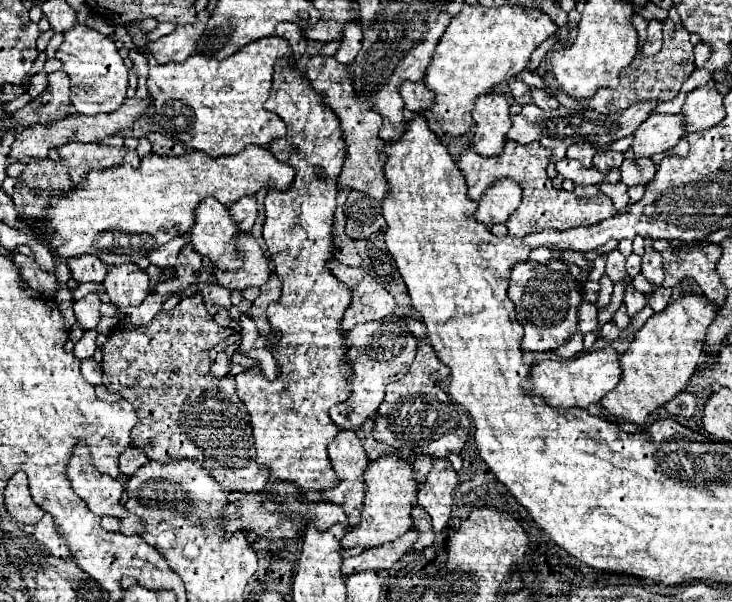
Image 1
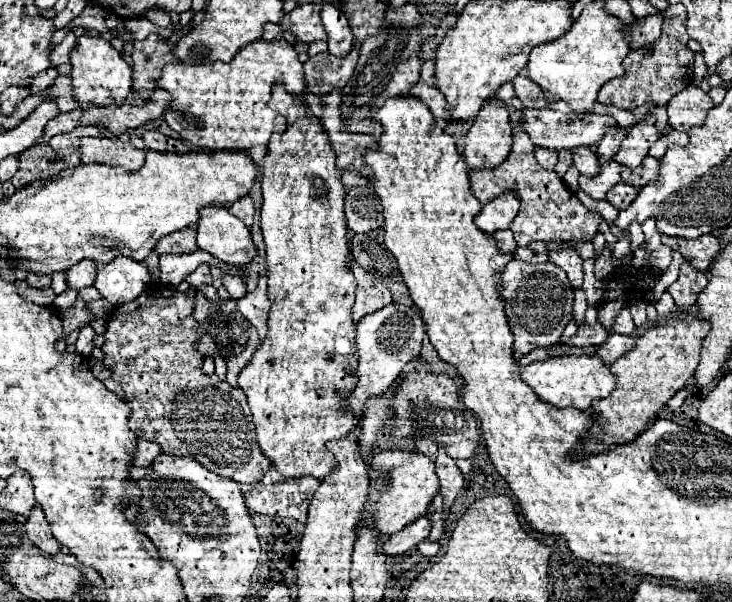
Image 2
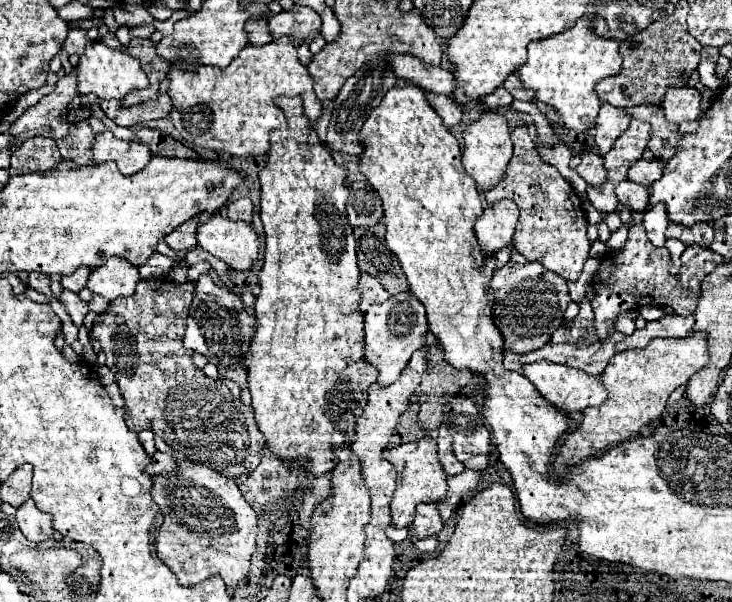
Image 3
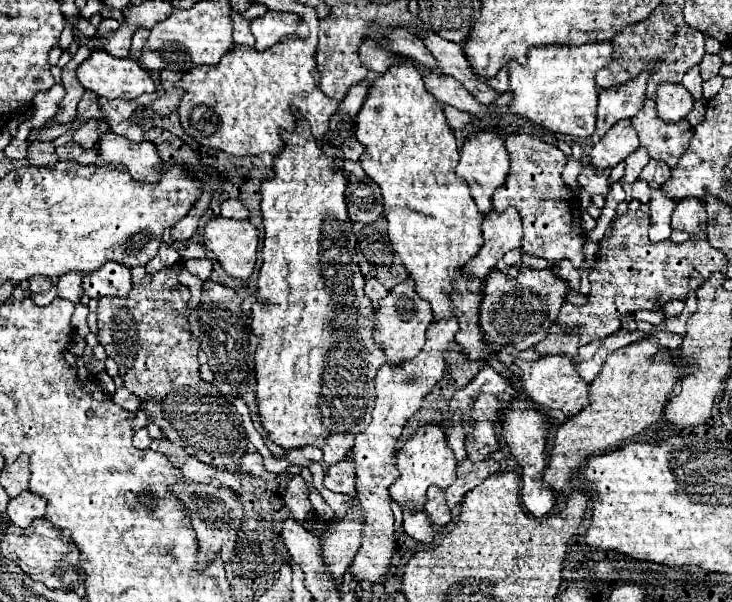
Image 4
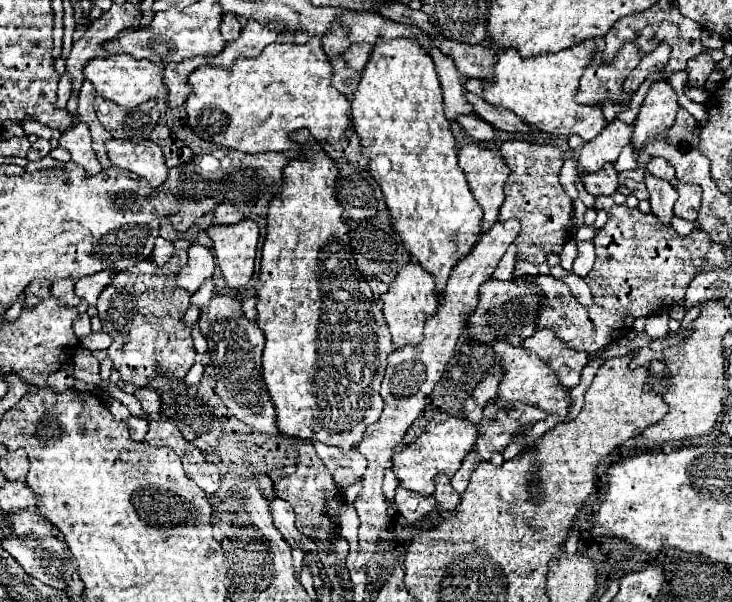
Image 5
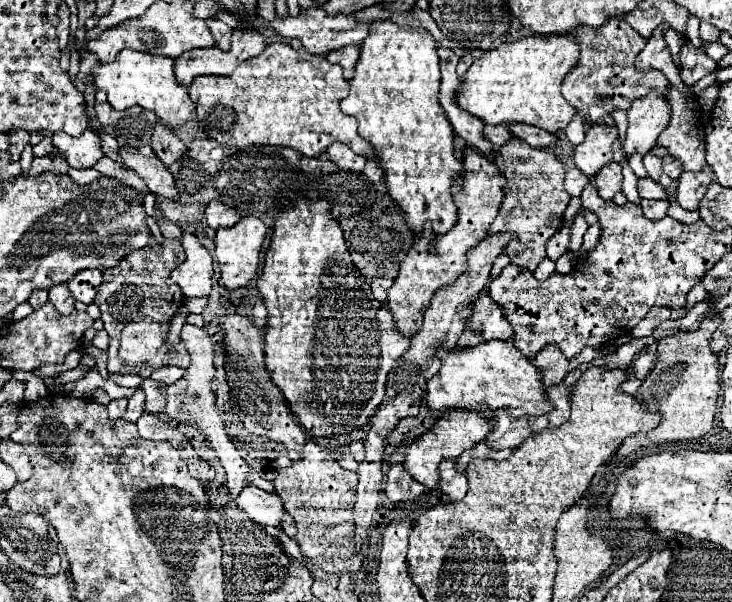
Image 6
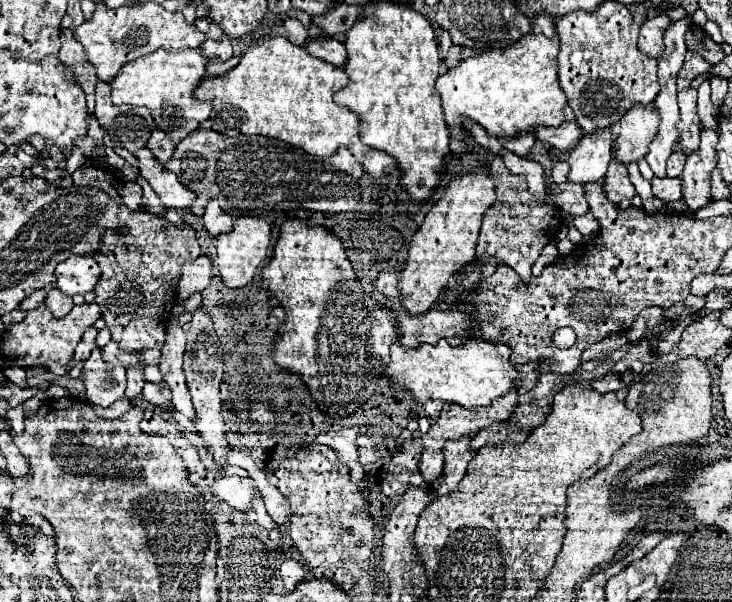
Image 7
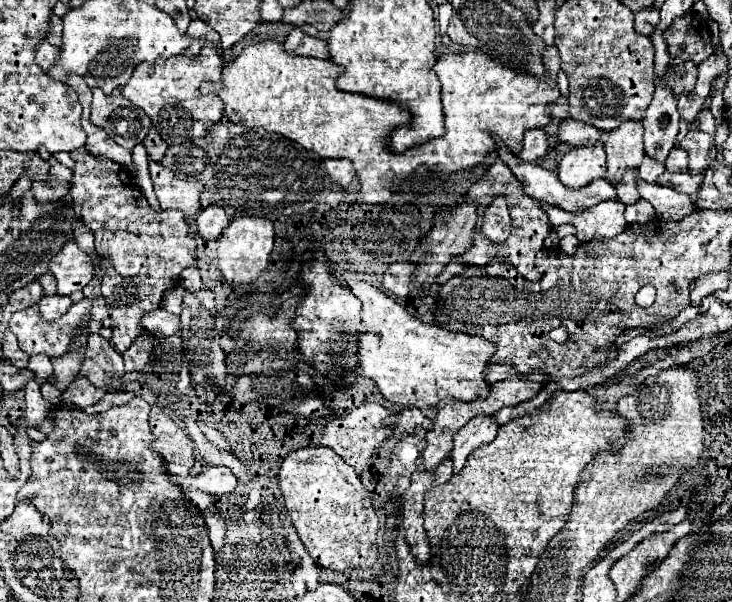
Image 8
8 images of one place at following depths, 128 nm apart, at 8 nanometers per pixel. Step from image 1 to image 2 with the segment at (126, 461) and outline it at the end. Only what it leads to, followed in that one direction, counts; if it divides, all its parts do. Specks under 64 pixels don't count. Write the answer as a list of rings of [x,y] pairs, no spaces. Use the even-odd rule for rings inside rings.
[[[138,440],[138,448],[136,448],[136,456],[132,458],[132,464],[148,468],[158,454],[160,454],[160,446],[158,444],[146,442],[146,440]]]

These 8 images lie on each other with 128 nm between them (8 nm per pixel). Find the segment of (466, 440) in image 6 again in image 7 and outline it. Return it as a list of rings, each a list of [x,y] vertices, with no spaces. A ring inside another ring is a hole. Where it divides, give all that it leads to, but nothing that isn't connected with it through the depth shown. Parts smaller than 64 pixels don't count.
[[[516,390],[508,392],[506,396],[502,398],[496,398],[492,402],[490,408],[474,408],[474,410],[468,410],[468,408],[460,408],[458,404],[444,404],[442,408],[442,414],[440,418],[430,426],[430,430],[422,436],[422,458],[420,458],[420,464],[418,464],[418,472],[424,476],[424,480],[428,484],[436,482],[438,476],[442,476],[442,460],[444,460],[444,454],[442,454],[442,448],[448,440],[460,440],[464,436],[476,436],[476,432],[492,426],[494,422],[504,422],[510,418],[512,410],[516,408]]]

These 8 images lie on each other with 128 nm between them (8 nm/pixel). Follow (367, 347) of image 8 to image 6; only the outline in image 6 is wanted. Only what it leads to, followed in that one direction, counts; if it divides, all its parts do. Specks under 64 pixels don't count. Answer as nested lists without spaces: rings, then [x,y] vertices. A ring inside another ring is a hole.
[[[490,340],[458,352],[446,352],[440,348],[438,356],[442,360],[442,368],[428,382],[428,408],[432,412],[462,408],[486,414],[498,408],[516,408],[516,416],[540,416],[554,408],[546,398],[540,368],[536,368],[512,342]]]

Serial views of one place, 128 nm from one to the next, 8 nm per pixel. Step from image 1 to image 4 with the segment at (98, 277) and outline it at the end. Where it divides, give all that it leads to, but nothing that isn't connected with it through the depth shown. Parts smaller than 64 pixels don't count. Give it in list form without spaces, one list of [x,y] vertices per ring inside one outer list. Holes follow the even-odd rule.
[[[68,272],[64,276],[58,278],[56,282],[56,288],[58,288],[58,296],[64,298],[64,300],[70,300],[70,302],[80,302],[84,290],[82,290],[82,274],[80,272]]]

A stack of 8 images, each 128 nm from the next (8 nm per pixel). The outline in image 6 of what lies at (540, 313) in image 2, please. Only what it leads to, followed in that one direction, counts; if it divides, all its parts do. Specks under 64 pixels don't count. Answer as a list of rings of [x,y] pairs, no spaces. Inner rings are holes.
[[[482,294],[472,306],[472,316],[464,326],[457,348],[472,348],[480,342],[488,342],[494,338],[512,340],[512,336],[514,336],[514,328],[506,320],[504,312],[488,294]]]

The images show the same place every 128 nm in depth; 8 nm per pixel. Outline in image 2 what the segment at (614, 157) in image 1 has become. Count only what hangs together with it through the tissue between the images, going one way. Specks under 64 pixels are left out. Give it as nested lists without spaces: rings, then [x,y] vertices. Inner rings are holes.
[[[610,128],[610,130],[606,132],[606,136],[598,142],[598,148],[596,148],[598,162],[600,162],[600,164],[610,162],[612,156],[620,150],[622,140],[624,140],[624,130],[622,130],[622,128]]]

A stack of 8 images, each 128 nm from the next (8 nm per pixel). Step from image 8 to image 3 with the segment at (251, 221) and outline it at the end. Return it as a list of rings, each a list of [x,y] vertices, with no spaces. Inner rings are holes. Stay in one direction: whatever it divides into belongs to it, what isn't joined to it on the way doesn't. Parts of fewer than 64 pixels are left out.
[[[220,212],[198,226],[196,238],[206,252],[226,262],[232,270],[250,270],[258,258],[260,242],[252,226],[240,220],[234,222]]]

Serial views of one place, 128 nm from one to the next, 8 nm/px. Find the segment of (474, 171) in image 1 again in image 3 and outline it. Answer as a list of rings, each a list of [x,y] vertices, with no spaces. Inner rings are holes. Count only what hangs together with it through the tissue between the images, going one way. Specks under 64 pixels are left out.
[[[526,126],[512,130],[512,142],[514,156],[506,168],[506,174],[494,188],[484,192],[484,198],[488,204],[504,198],[514,200],[520,208],[520,220],[514,230],[514,248],[528,260],[540,262],[546,270],[556,272],[564,280],[576,282],[592,244],[586,236],[588,220],[582,200],[574,192],[572,184],[564,180],[554,166],[540,160]]]

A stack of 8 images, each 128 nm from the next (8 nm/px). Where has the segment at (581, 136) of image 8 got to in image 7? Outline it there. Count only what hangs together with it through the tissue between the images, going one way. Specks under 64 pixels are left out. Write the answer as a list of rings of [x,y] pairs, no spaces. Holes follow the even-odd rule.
[[[562,122],[558,128],[548,128],[548,126],[538,126],[532,130],[536,140],[548,142],[550,146],[556,146],[560,150],[568,150],[570,146],[578,144],[582,130],[576,122]]]

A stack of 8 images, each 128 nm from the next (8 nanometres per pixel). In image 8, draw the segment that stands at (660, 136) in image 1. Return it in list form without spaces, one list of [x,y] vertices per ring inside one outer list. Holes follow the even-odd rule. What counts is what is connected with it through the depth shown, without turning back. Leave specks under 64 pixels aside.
[[[602,142],[572,148],[560,160],[558,168],[560,182],[566,188],[582,188],[596,178],[604,178],[604,174],[606,174],[606,154]]]

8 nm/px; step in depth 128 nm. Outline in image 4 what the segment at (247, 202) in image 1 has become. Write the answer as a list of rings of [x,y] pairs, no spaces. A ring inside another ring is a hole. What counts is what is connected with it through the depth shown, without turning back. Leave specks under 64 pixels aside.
[[[226,200],[222,204],[222,218],[230,218],[230,220],[246,220],[248,218],[248,208],[244,206],[242,200]]]

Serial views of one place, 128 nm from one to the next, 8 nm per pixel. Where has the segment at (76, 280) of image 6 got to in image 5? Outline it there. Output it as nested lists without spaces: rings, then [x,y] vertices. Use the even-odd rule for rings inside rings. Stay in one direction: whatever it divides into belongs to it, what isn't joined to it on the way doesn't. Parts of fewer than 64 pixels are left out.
[[[100,270],[96,274],[84,276],[76,282],[76,294],[88,304],[96,304],[100,292],[112,282],[112,276],[116,276],[116,270]]]

